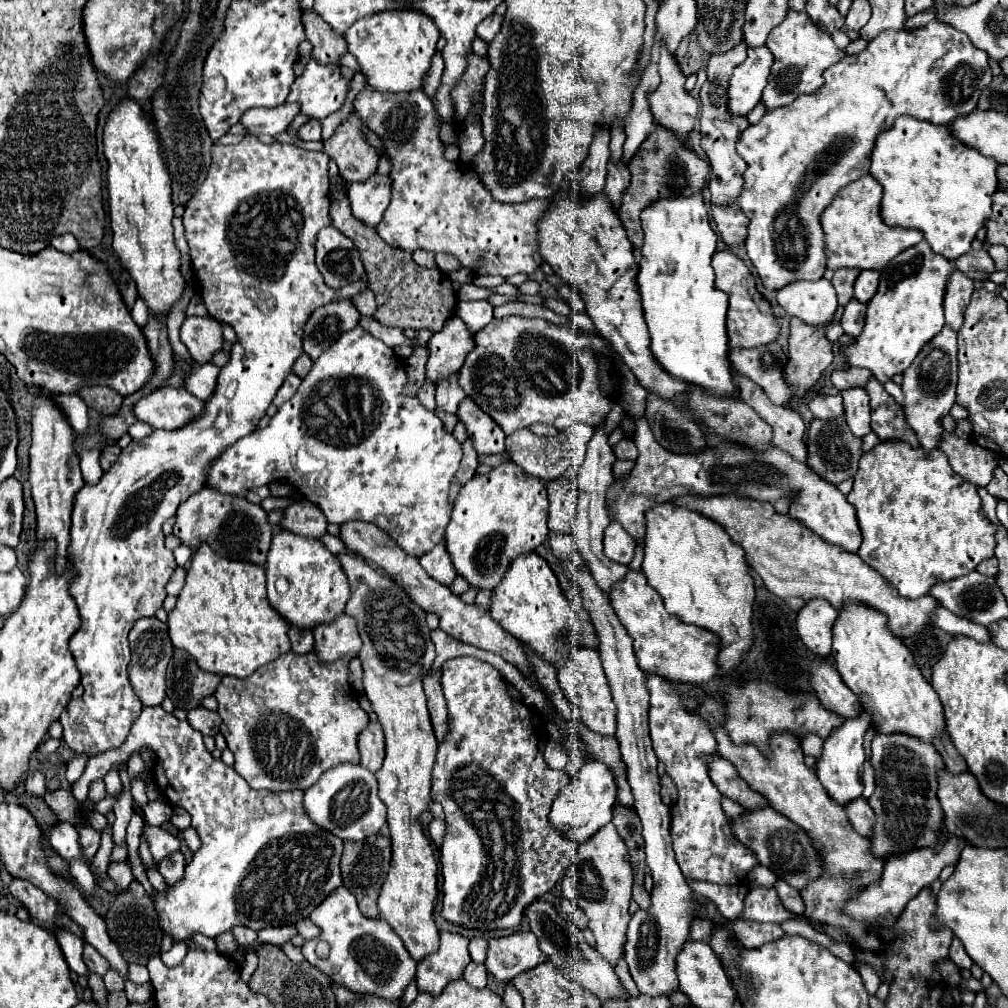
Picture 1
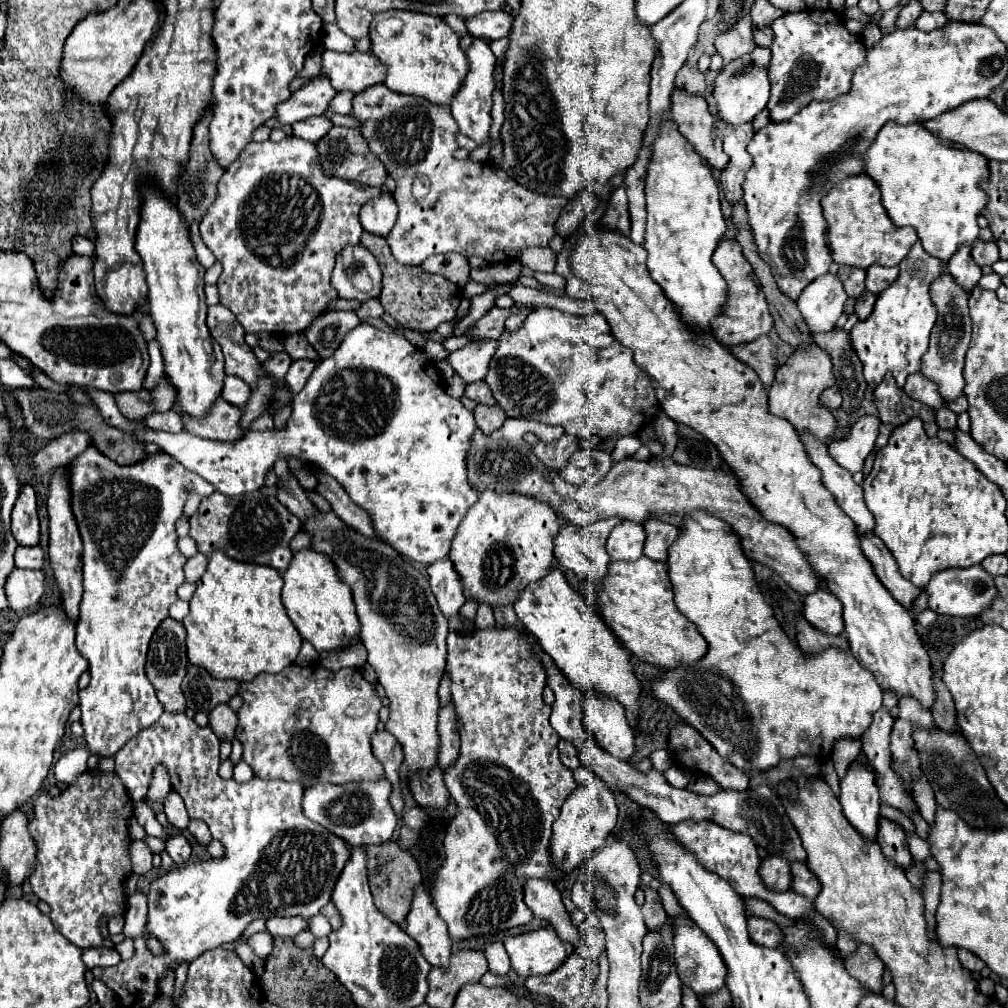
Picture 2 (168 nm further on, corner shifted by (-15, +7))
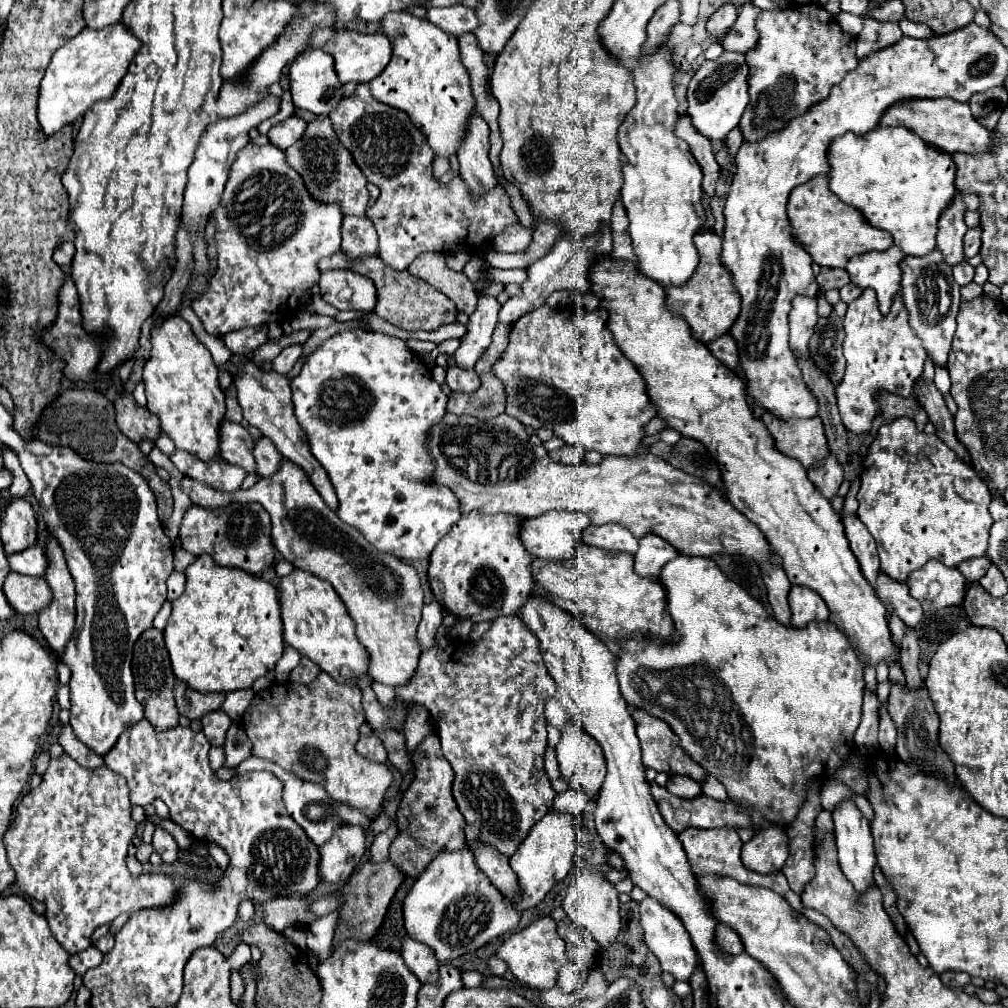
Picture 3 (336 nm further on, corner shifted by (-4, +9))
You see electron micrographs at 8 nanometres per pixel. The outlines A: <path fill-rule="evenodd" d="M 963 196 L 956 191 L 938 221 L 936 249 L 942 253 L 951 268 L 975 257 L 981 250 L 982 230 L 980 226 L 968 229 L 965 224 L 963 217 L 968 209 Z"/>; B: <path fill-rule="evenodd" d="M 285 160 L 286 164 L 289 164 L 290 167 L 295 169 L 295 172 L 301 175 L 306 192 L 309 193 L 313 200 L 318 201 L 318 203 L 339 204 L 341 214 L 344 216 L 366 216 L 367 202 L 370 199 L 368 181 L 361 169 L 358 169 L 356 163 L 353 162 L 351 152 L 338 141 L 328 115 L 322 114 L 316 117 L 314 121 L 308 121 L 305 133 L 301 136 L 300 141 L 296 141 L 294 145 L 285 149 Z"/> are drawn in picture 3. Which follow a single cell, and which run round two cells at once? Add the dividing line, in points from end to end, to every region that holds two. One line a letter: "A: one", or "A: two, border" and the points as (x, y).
A: two, border (968, 229), (963, 235), (964, 259)
B: one

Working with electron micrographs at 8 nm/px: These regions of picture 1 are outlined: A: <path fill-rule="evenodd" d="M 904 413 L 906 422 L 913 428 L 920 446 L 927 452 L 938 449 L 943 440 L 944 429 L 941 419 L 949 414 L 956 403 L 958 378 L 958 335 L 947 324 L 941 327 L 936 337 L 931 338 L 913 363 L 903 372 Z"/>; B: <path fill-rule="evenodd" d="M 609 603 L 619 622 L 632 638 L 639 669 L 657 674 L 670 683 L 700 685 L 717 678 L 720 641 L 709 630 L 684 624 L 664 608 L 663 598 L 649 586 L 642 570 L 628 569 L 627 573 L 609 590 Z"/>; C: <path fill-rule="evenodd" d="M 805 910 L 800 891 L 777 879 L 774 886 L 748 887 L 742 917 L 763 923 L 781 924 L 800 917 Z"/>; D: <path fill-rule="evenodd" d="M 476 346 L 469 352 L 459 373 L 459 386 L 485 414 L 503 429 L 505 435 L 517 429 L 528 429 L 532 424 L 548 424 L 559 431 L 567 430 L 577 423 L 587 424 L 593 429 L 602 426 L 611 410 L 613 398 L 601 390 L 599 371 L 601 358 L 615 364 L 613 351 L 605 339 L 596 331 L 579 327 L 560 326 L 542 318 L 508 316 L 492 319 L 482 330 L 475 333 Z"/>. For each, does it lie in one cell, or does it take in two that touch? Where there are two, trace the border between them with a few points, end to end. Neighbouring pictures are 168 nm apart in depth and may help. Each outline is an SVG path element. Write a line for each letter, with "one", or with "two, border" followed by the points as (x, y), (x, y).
A: one
B: one
C: two, border (774, 886), (782, 905), (796, 917)
D: one

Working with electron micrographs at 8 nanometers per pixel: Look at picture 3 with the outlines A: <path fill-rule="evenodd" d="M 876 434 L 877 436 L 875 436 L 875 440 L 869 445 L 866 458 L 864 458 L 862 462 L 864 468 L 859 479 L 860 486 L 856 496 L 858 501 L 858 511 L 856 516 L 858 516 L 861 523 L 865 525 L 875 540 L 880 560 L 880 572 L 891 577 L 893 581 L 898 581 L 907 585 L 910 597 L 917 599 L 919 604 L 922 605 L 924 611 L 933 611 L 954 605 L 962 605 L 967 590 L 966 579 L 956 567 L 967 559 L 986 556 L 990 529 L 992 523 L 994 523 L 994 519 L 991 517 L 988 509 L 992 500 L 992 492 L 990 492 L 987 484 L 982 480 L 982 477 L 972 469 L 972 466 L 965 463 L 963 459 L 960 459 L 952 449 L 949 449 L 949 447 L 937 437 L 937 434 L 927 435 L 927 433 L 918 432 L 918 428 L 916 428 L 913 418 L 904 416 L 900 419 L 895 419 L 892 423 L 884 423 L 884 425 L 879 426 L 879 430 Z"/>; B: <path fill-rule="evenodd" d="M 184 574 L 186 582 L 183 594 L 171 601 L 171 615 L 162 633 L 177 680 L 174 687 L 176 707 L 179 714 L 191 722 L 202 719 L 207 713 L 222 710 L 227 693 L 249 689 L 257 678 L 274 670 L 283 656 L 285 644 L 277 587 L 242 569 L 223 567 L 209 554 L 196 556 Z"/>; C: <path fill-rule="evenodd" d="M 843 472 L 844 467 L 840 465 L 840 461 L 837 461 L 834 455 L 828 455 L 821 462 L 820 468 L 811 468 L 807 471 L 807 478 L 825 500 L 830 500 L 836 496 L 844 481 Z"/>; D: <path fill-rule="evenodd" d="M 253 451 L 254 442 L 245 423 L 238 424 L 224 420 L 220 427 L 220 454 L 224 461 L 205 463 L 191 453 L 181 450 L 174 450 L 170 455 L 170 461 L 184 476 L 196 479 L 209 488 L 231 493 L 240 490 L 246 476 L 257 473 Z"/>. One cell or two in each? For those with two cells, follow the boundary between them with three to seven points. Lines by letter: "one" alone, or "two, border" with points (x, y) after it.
A: two, border (955, 568), (947, 566), (939, 560), (929, 559), (917, 570), (913, 570), (904, 582)
B: two, border (177, 681), (181, 681), (198, 692), (223, 692), (225, 694)
C: one
D: two, border (223, 461), (239, 466), (246, 475)

